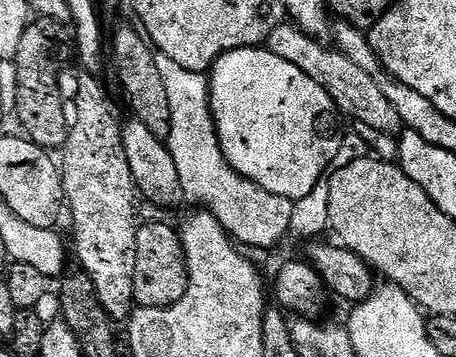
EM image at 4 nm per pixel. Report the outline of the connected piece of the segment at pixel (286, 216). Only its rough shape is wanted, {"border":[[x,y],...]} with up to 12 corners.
{"border":[[155,53],[185,197],[243,247],[291,233],[294,202],[230,167],[207,75]]}

